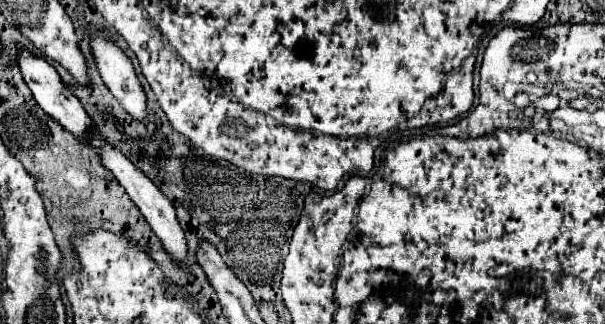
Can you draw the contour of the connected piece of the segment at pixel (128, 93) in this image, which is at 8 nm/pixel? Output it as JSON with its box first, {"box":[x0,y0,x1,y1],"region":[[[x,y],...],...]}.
{"box":[91,40,147,122],"region":[[[91,40],[99,74],[119,104],[139,122],[147,118],[147,96],[133,70],[131,60],[109,40]]]}

